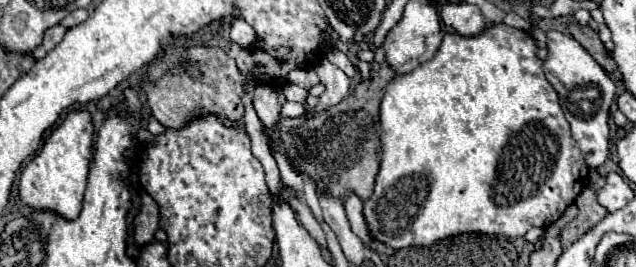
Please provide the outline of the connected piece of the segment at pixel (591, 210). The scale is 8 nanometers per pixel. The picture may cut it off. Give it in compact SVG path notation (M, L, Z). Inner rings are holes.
M586 186L578 198L576 204L580 208L578 216L562 230L560 234L560 242L564 248L568 248L570 244L574 244L578 238L582 238L590 228L594 228L604 216L608 216L608 210L604 206L598 204L596 200L596 190L592 186Z

